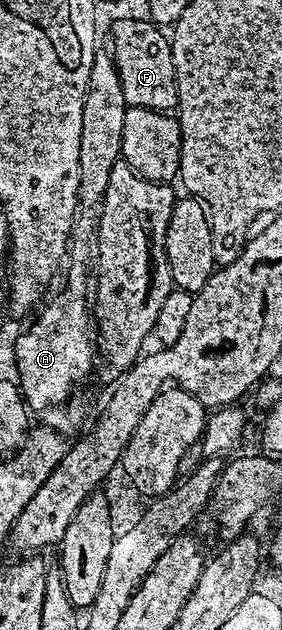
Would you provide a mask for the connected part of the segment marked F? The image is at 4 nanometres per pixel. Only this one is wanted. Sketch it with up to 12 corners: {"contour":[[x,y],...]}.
{"contour":[[149,19],[114,25],[129,108],[177,106],[170,37]]}

